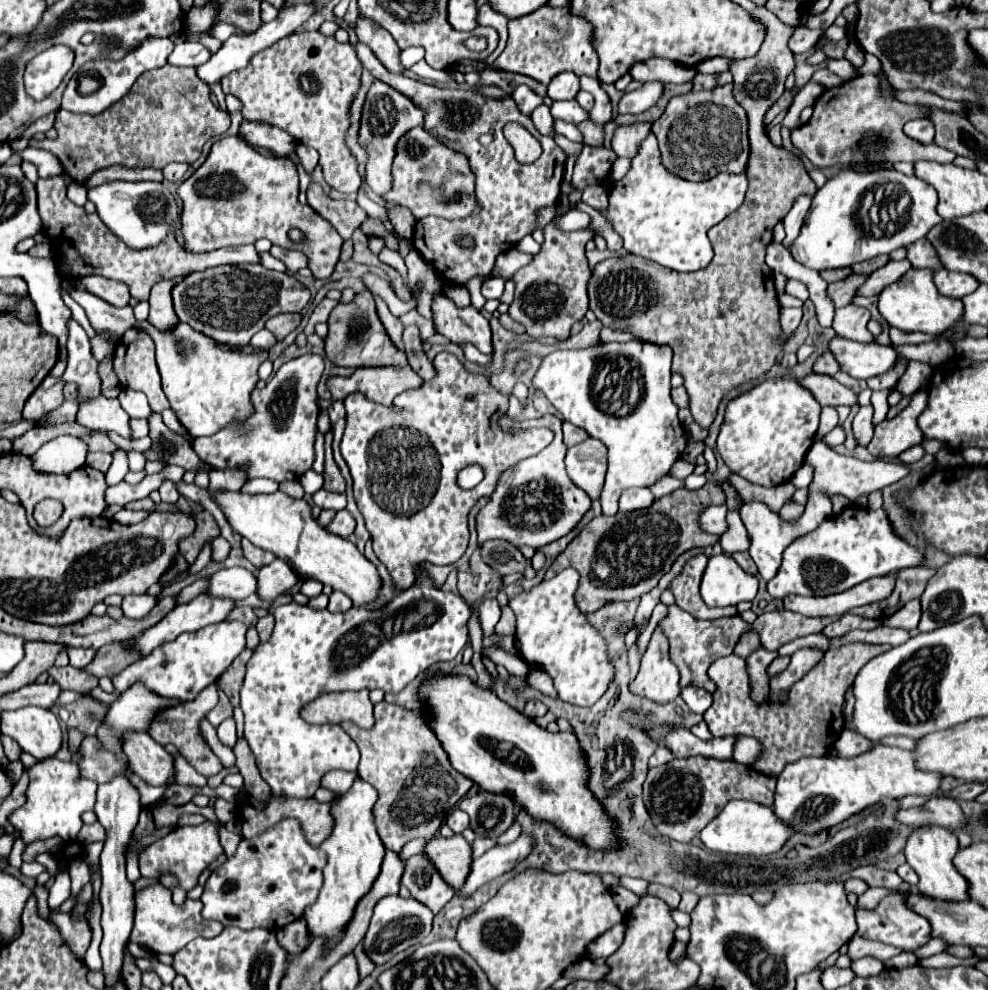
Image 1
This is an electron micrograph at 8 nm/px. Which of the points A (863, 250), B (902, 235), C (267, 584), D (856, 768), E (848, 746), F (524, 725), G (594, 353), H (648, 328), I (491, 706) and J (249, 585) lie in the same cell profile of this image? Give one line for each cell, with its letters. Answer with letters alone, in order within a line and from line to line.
A B
C
D
E
F I
G
H
J

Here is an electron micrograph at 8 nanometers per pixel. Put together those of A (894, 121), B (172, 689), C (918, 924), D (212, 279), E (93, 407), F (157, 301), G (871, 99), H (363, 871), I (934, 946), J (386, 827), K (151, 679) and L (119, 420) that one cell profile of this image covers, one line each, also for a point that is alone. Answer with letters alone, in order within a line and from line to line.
A G
B K
C
D
E L
F
H
I
J

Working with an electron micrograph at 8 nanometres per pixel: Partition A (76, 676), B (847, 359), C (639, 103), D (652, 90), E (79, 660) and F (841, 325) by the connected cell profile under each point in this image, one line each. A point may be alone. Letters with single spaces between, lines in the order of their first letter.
A
B
C D
E
F

